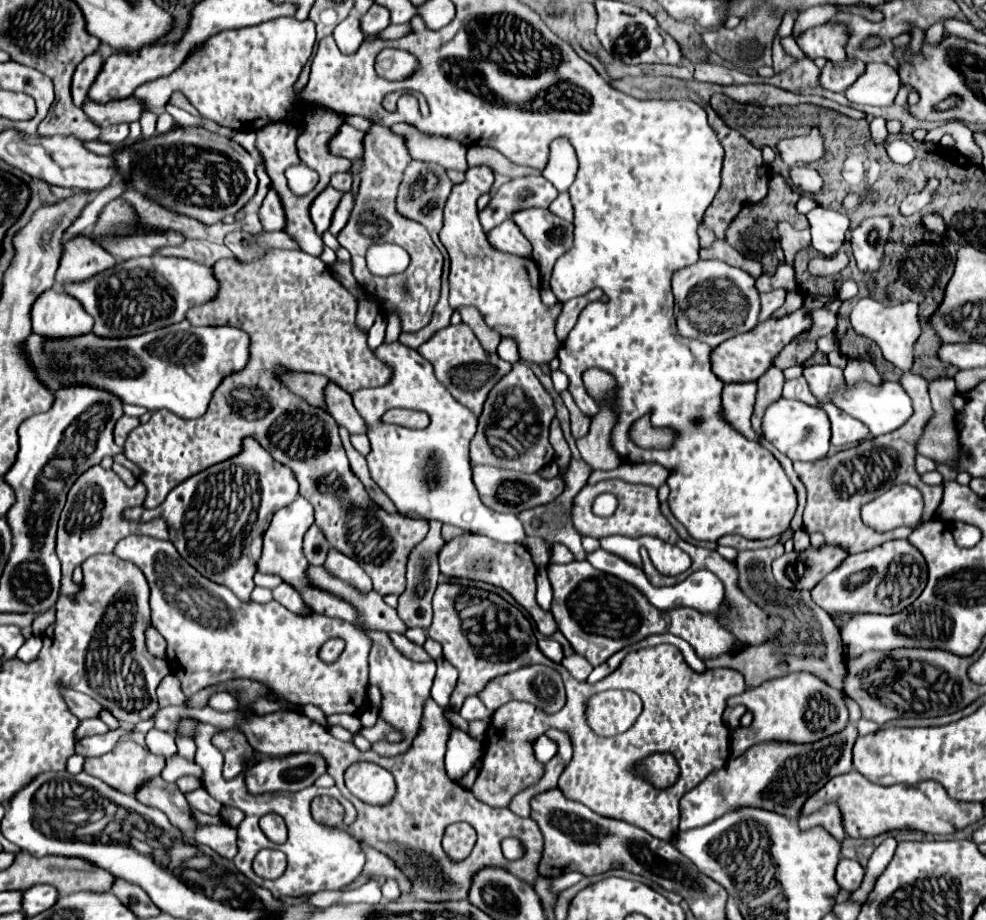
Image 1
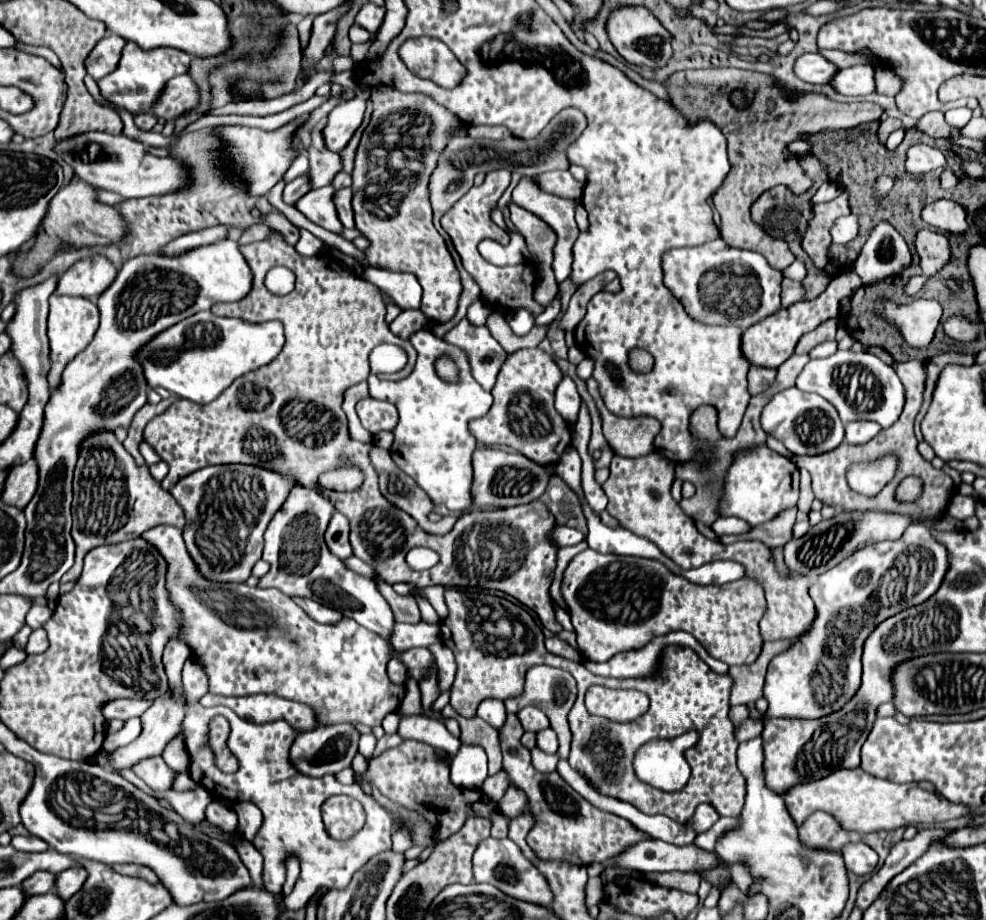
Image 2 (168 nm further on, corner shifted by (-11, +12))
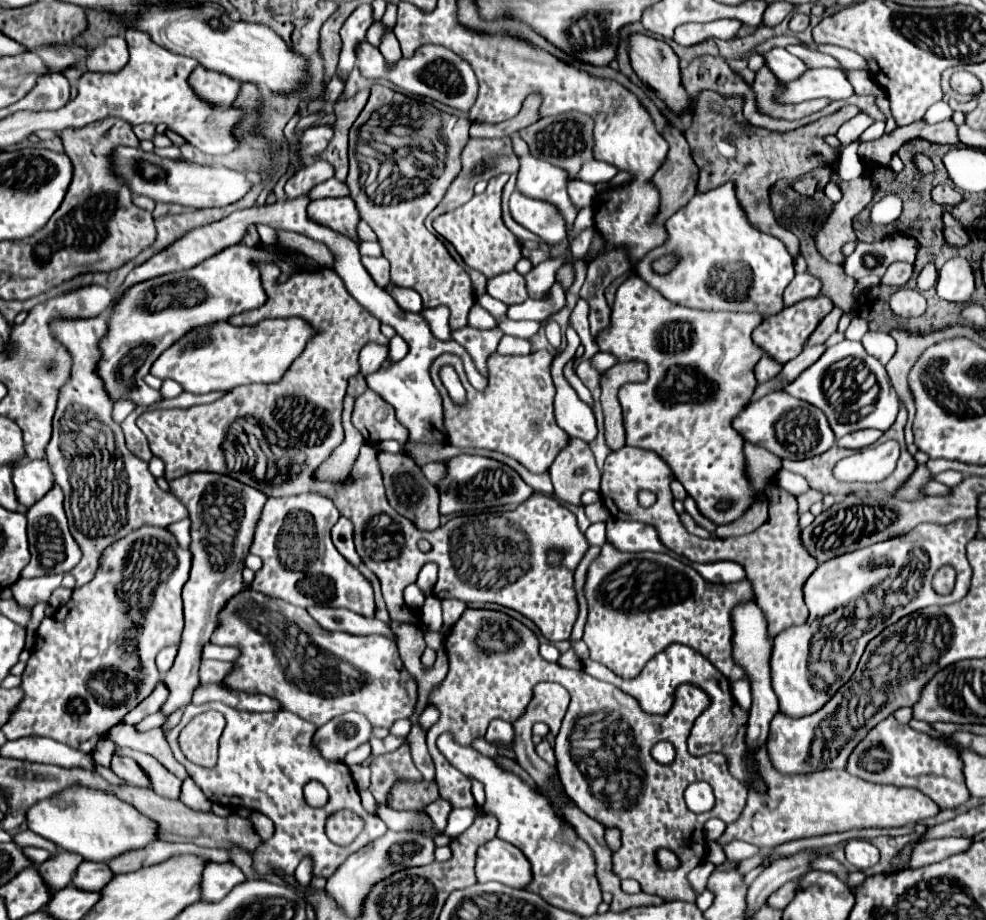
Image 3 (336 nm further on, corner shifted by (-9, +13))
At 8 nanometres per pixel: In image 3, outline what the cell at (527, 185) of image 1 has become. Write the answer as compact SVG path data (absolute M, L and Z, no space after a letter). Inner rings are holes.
M569 182L567 190L569 190L573 204L579 208L583 208L585 204L591 204L591 198L595 196L595 186L587 182Z

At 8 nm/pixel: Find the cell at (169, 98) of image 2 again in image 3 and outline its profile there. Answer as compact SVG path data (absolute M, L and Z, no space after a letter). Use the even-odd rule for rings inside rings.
M197 66L193 70L193 74L189 76L189 84L193 88L193 92L207 104L211 106L229 106L237 92L239 92L239 82L225 76L225 74L217 74L211 70L205 70L203 66Z

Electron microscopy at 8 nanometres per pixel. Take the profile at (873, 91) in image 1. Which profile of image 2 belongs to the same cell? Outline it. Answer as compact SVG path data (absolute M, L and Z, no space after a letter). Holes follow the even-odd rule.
M855 65L855 67L839 69L829 81L829 85L841 95L859 97L859 95L867 95L875 91L873 75L875 71L871 65Z

